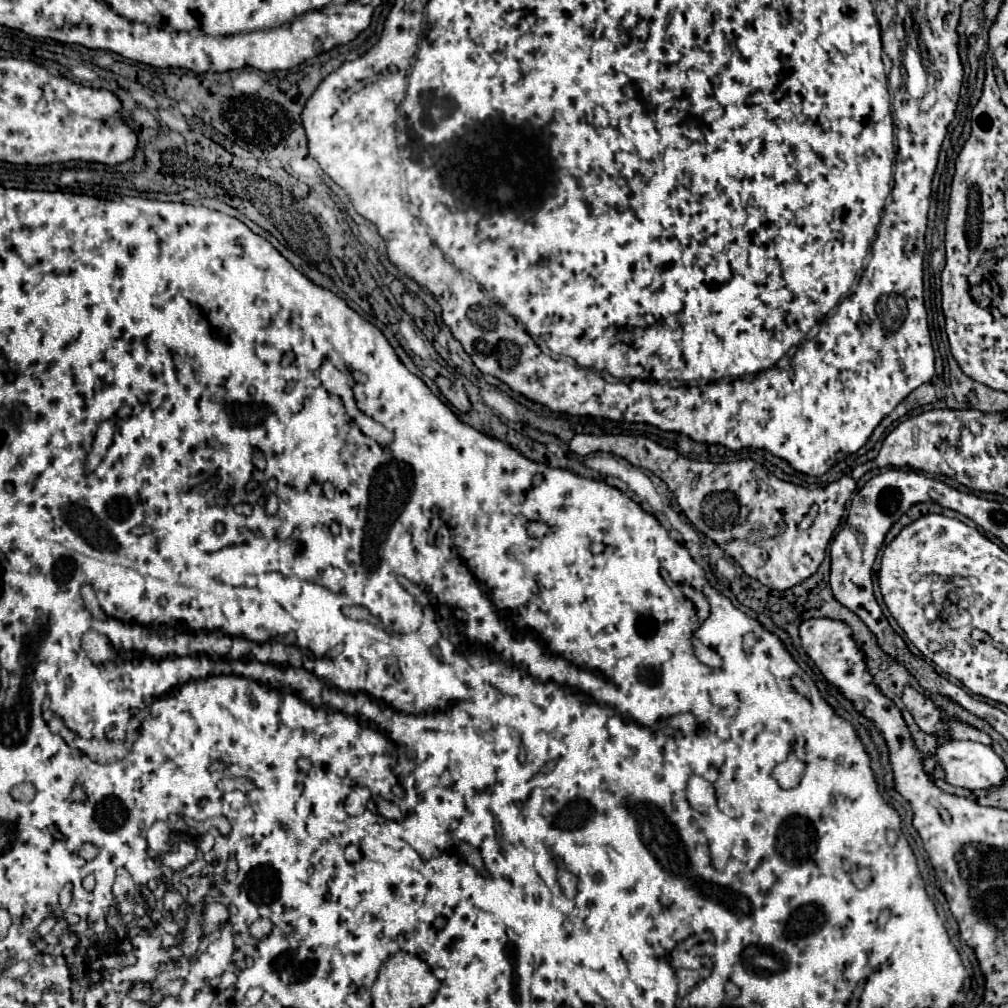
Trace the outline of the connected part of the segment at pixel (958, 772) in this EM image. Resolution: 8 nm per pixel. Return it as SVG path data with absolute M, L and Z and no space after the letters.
M976 741L938 743L936 757L938 757L942 769L946 771L946 781L956 785L956 787L978 791L978 789L988 789L992 785L998 787L1006 779L1006 765L1004 765L1004 761L994 753L992 747L986 747L986 745L976 743Z

